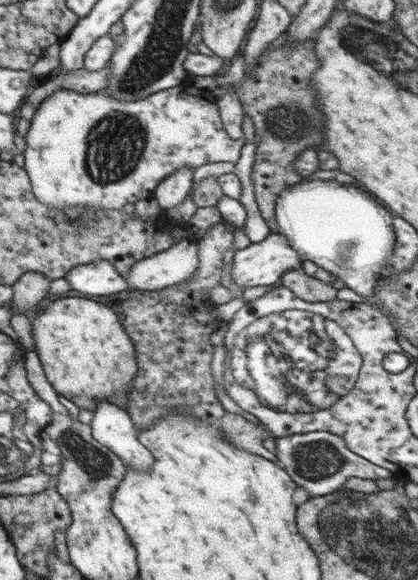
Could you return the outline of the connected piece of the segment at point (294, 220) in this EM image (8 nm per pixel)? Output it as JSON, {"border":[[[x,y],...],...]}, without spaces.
{"border":[[[303,180],[284,188],[275,201],[274,219],[279,233],[286,237],[288,245],[302,260],[308,260],[334,274],[350,290],[362,295],[362,300],[372,303],[373,287],[380,276],[382,266],[386,266],[394,255],[396,235],[388,210],[376,202],[368,192],[360,188],[342,184],[336,180]]]}

